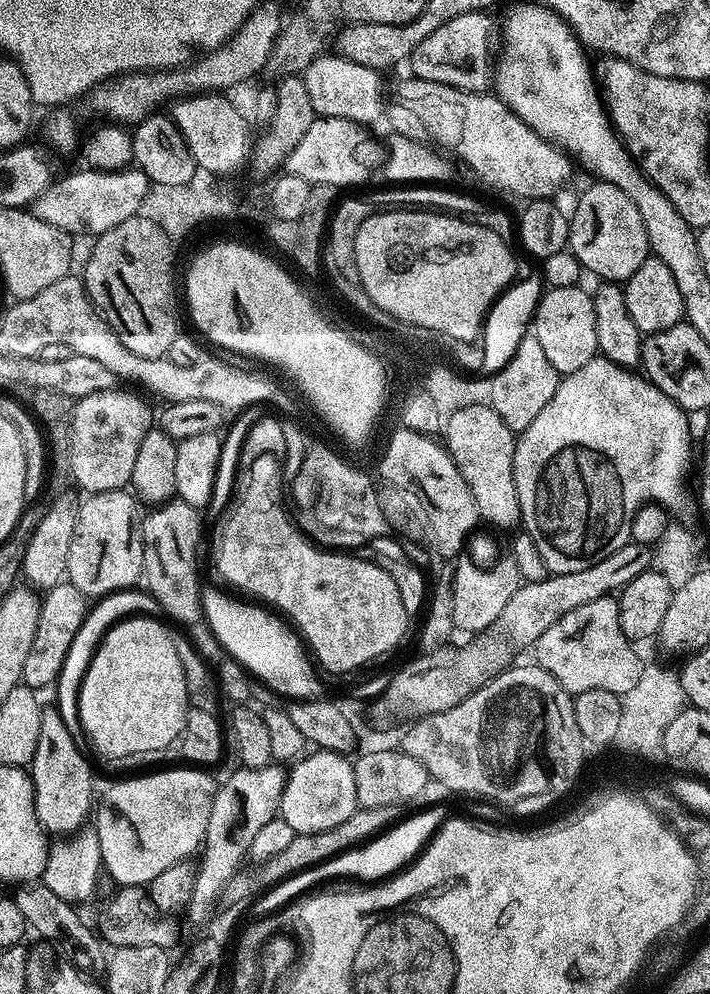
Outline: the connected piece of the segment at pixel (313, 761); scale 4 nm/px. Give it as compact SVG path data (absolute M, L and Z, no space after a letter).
M312 750L291 765L280 799L279 819L285 820L293 833L301 836L318 834L346 822L358 807L354 794L353 761L345 753Z

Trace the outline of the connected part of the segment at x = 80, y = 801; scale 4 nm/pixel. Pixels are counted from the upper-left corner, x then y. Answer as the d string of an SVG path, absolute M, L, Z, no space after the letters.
M44 706L40 710L40 721L38 722L38 744L34 750L34 756L30 765L32 777L32 790L36 817L45 833L62 832L58 834L76 834L84 828L90 813L94 808L94 796L92 800L92 768L84 757L85 749L70 738L70 730L66 730L66 722L62 722L62 714L55 706Z

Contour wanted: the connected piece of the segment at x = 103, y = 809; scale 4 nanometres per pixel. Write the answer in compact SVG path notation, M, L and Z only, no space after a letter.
M180 766L184 768L168 768L165 772L148 772L145 776L132 776L129 780L120 780L117 784L112 784L104 792L104 797L99 797L98 803L94 808L94 825L98 832L98 841L101 847L101 862L103 871L109 872L120 886L147 886L162 870L170 870L170 866L185 863L189 858L195 857L201 851L206 826L210 822L210 806L216 797L217 781L212 781L211 771L205 770L200 766Z

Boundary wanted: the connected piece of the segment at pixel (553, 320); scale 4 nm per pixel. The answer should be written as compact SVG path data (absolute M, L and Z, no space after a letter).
M570 284L548 288L536 304L534 331L538 342L550 358L550 366L561 377L574 370L582 370L598 354L598 322L594 318L593 293L583 292L583 287Z

